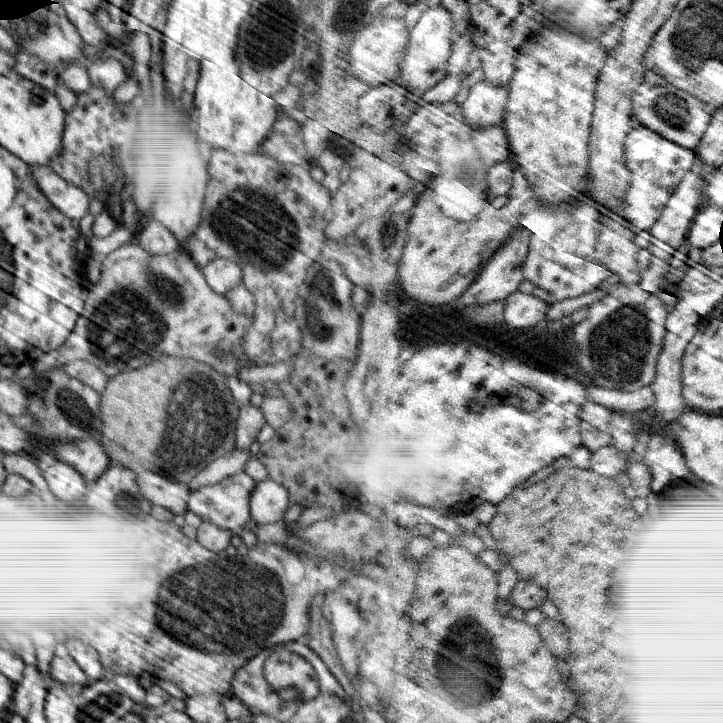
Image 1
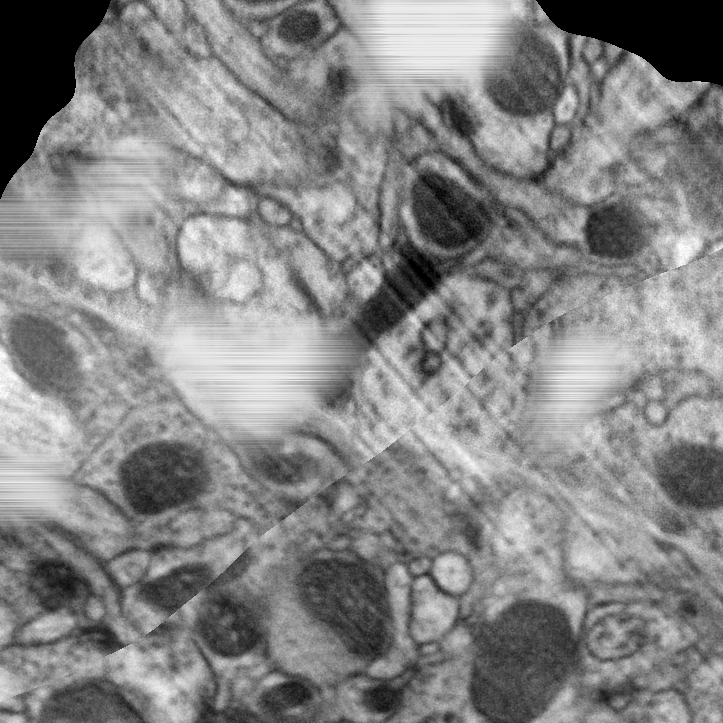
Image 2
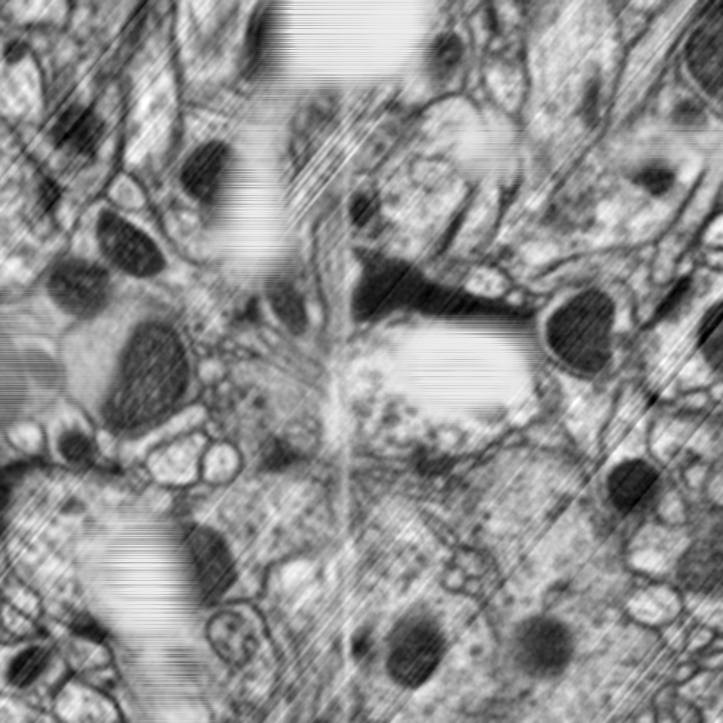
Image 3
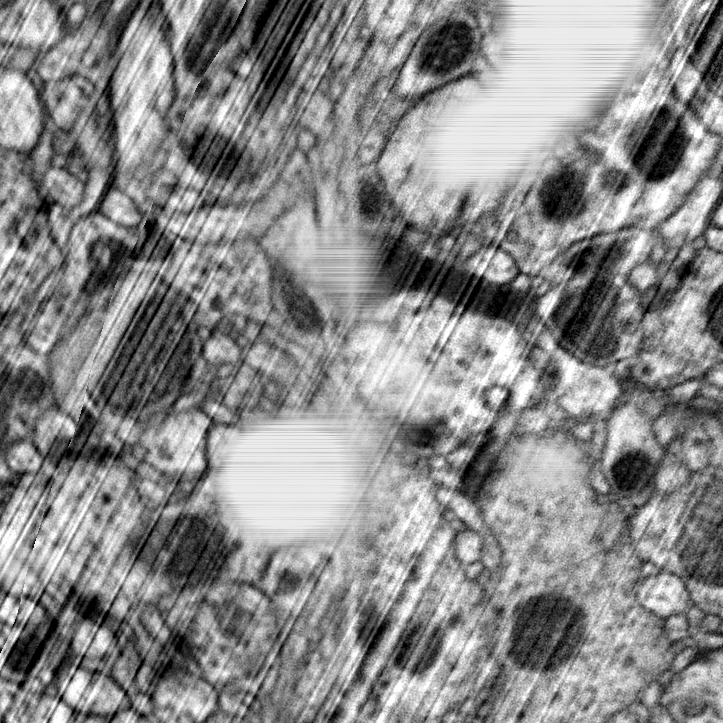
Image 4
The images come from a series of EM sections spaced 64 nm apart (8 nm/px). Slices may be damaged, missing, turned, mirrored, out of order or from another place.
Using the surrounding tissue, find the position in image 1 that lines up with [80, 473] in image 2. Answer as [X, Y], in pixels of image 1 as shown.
[215, 149]

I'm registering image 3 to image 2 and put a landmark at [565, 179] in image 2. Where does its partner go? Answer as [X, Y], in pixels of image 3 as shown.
[663, 421]

